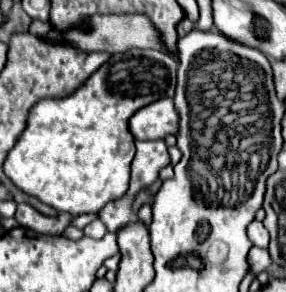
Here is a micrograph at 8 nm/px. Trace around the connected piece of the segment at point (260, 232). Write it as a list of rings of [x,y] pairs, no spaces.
[[[254,220],[250,226],[248,226],[248,236],[250,240],[254,242],[254,246],[258,248],[268,248],[268,242],[270,242],[270,234],[266,230],[266,226],[258,220]]]

